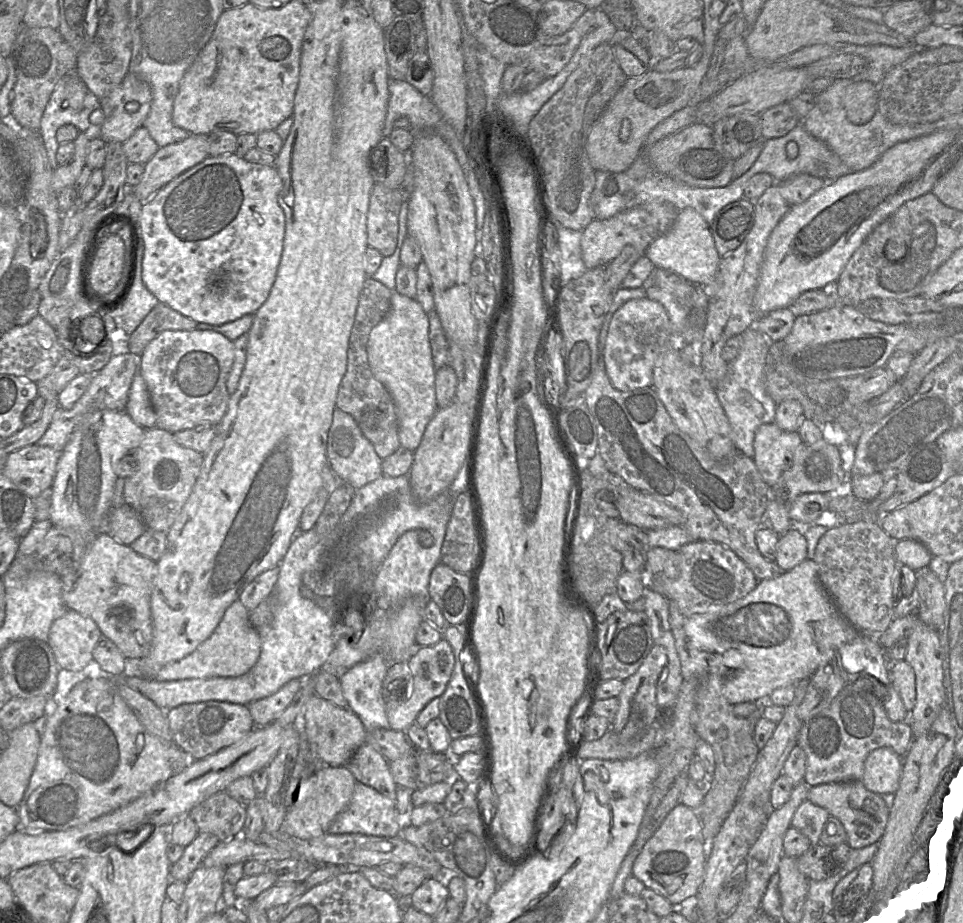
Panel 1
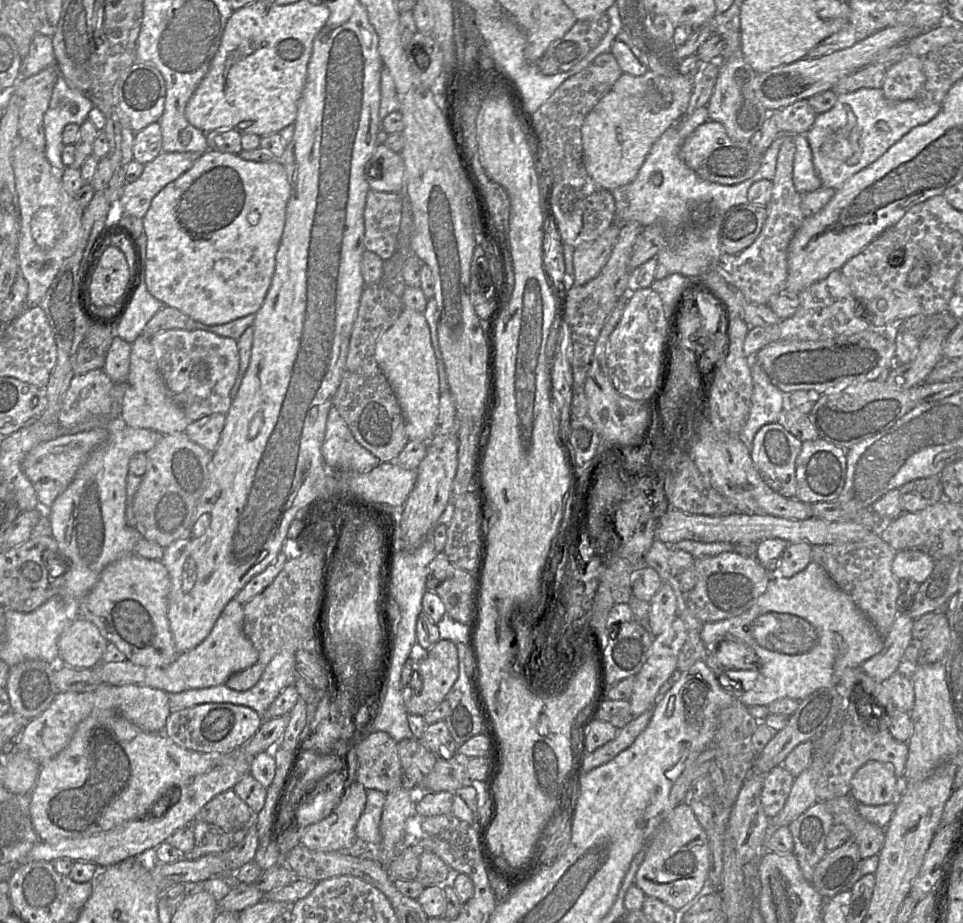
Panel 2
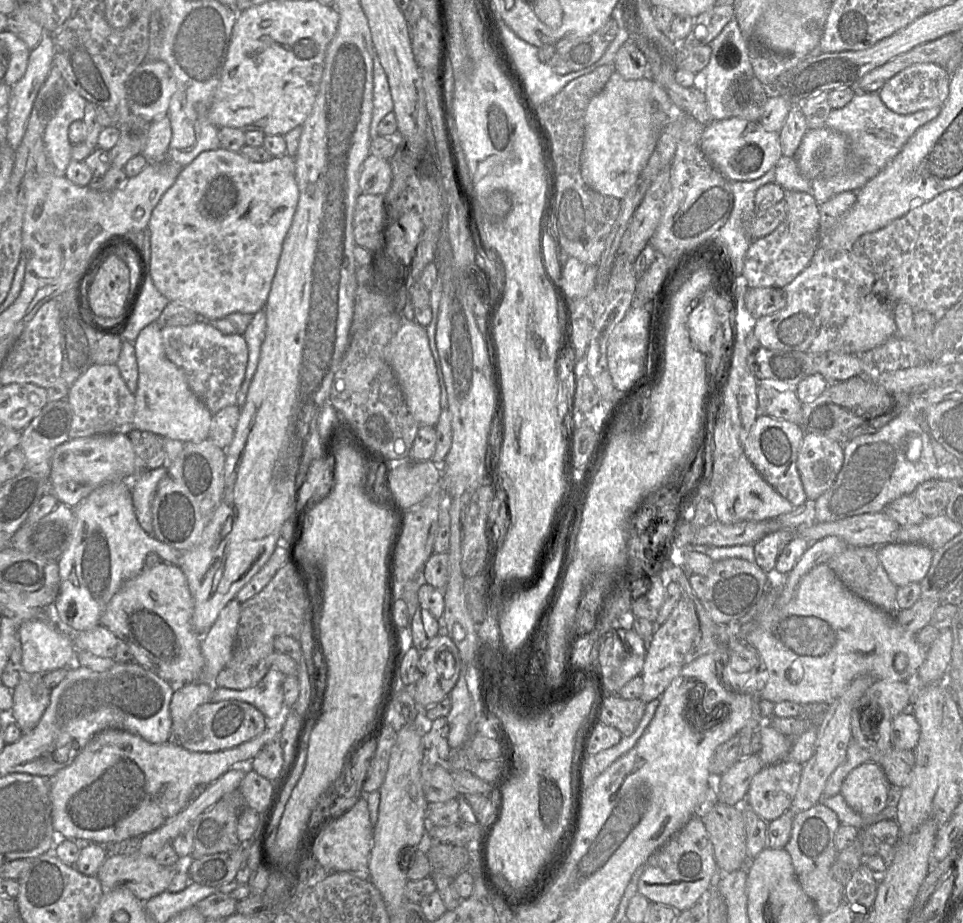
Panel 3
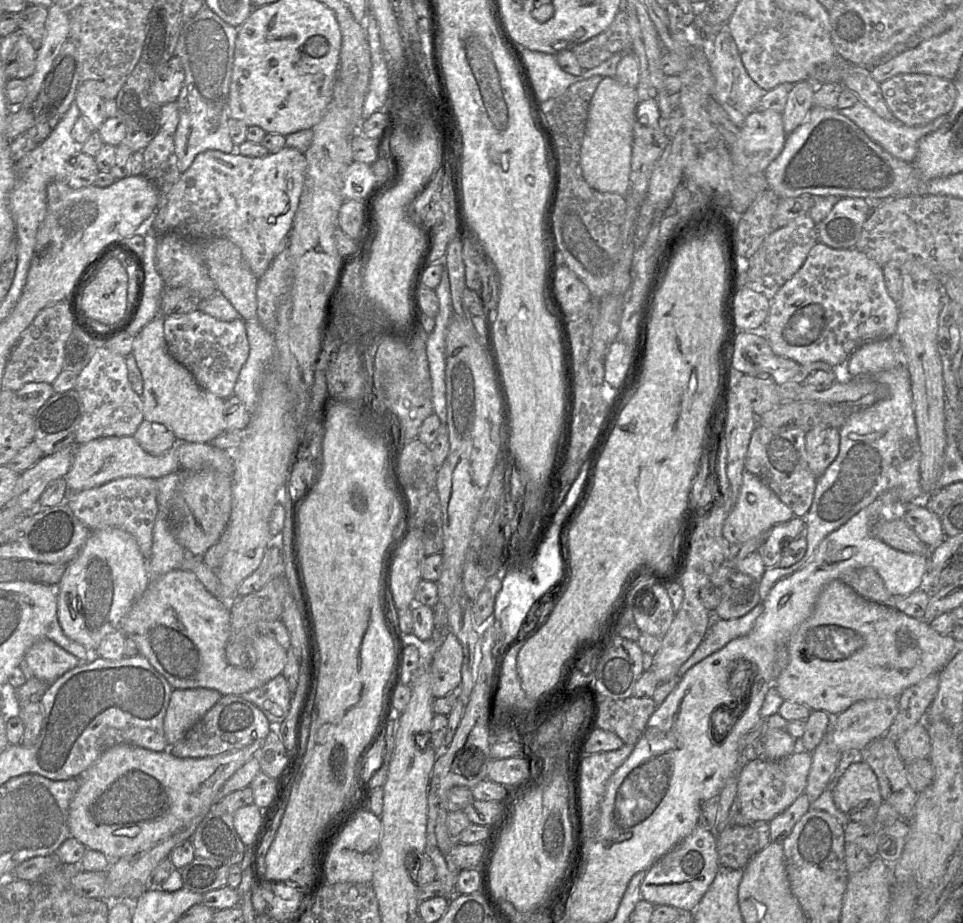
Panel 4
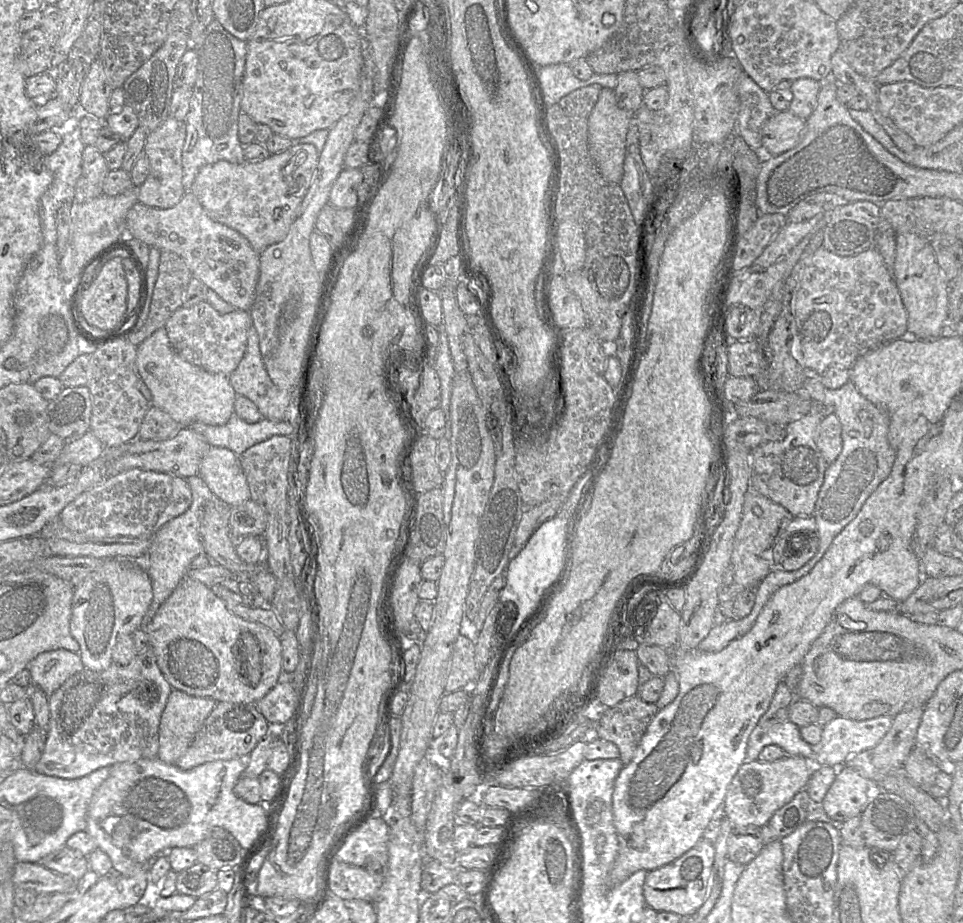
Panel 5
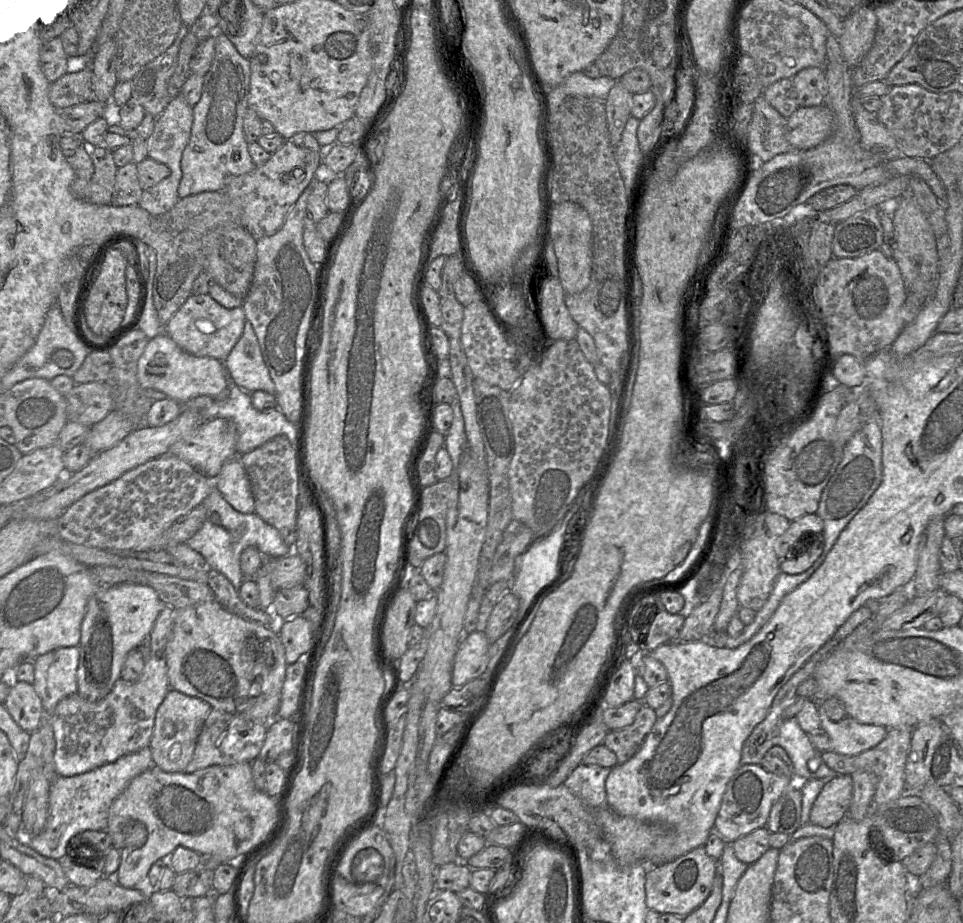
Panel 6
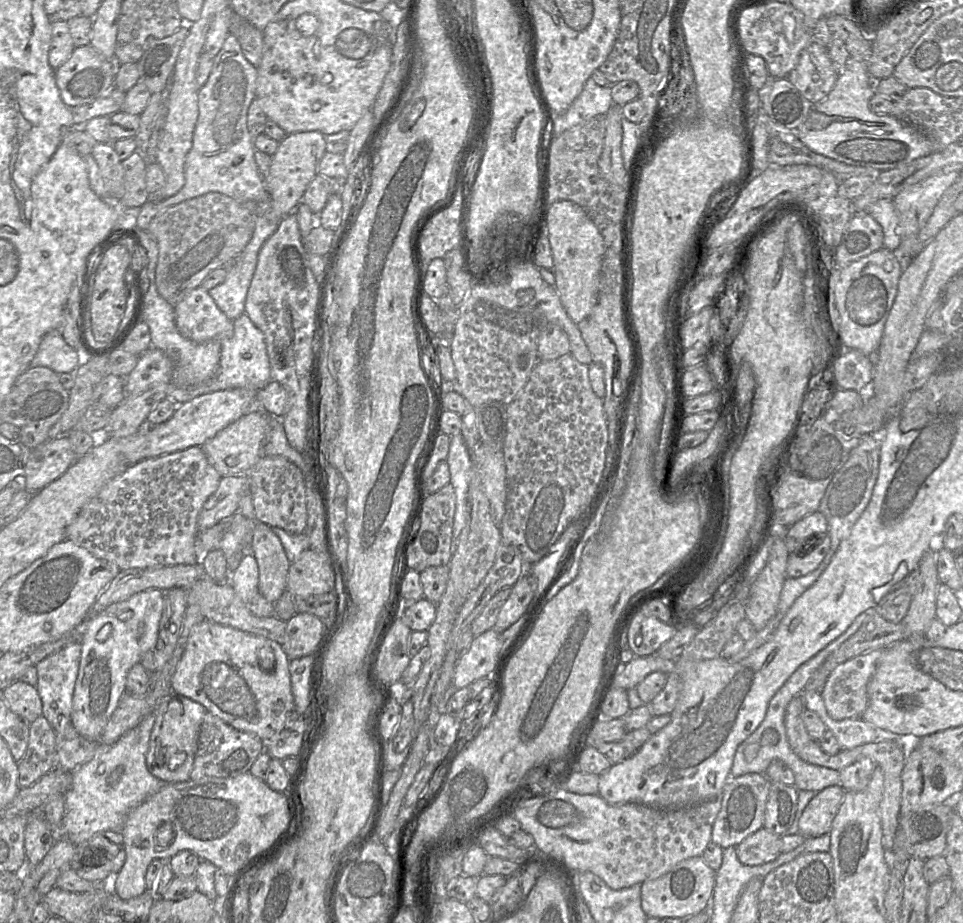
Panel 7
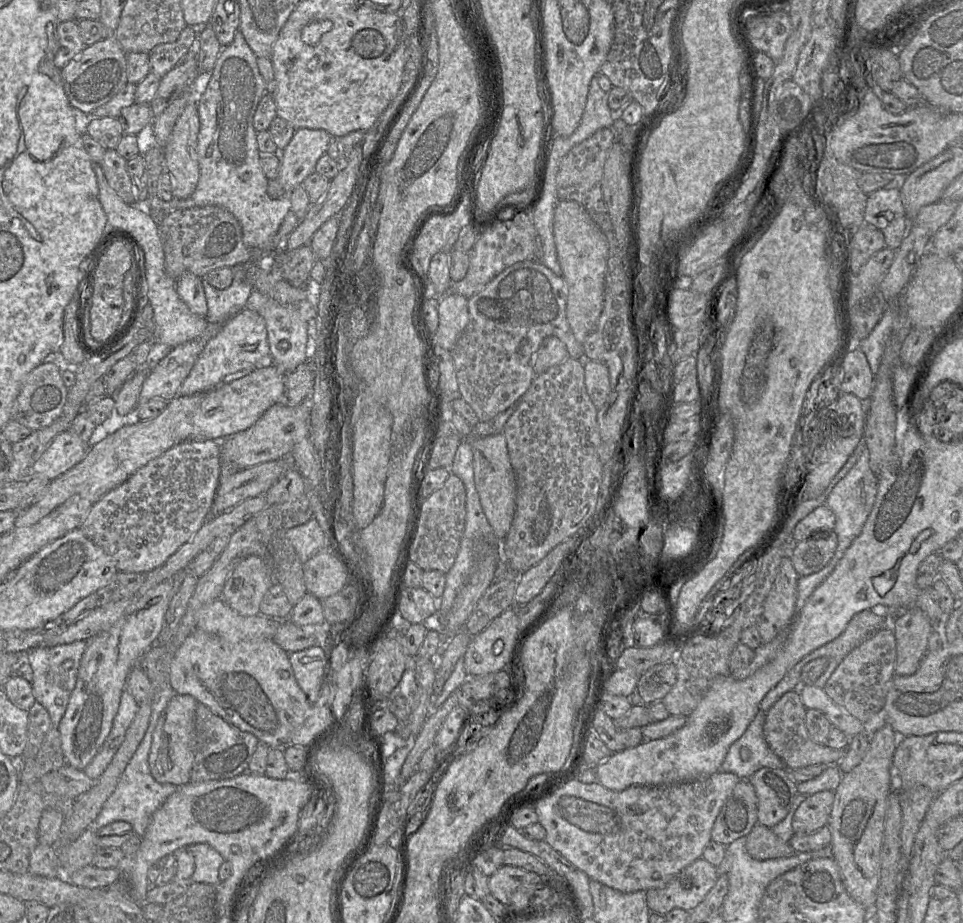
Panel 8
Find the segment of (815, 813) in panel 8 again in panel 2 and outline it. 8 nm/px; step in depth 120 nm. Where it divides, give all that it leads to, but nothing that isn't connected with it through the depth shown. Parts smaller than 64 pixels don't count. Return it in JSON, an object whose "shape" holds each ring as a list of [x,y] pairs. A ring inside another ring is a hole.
{"shape":[[[870,760],[862,765],[850,781],[850,795],[856,803],[882,805],[894,802],[897,806],[898,778],[891,763]]]}

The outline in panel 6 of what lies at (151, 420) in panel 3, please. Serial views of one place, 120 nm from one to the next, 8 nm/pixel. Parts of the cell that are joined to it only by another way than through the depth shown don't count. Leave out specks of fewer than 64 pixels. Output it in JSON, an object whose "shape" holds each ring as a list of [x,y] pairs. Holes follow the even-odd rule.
{"shape":[[[166,332],[148,341],[137,363],[137,379],[142,388],[161,391],[181,404],[198,396],[225,399],[229,394],[228,374],[222,361],[184,351]]]}

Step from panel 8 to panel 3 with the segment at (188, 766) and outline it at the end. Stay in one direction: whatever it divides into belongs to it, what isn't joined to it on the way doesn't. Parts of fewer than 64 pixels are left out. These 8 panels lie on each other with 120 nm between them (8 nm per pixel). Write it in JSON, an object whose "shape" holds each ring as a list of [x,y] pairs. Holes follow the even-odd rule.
{"shape":[[[193,682],[183,686],[176,686],[170,703],[172,721],[186,720],[200,706],[208,703],[216,687],[214,684]]]}

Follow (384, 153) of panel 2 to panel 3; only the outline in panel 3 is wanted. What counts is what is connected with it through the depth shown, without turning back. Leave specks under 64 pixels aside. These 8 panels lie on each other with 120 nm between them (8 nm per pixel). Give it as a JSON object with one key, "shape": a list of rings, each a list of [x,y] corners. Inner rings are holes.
{"shape":[[[370,154],[360,168],[358,184],[363,194],[385,195],[392,183],[389,159]]]}

